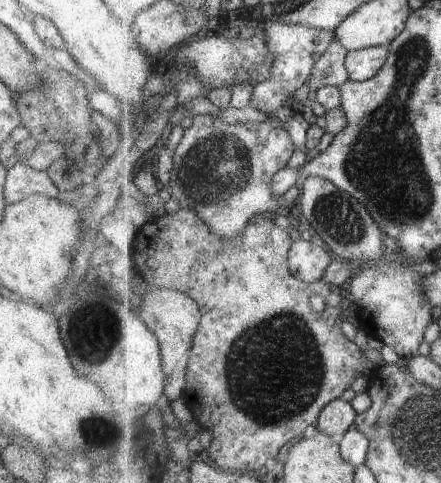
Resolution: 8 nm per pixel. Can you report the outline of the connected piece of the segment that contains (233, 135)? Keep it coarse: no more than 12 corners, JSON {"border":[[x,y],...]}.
{"border":[[197,115],[166,186],[216,235],[285,213],[273,176],[296,144],[276,119]]}

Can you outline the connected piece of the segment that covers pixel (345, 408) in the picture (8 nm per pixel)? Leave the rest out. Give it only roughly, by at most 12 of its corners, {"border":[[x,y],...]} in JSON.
{"border":[[343,398],[327,403],[315,428],[340,439],[358,412]]}

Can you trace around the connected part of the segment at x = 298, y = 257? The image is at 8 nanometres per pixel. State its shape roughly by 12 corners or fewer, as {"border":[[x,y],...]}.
{"border":[[296,236],[290,270],[321,281],[333,262],[325,248]]}

